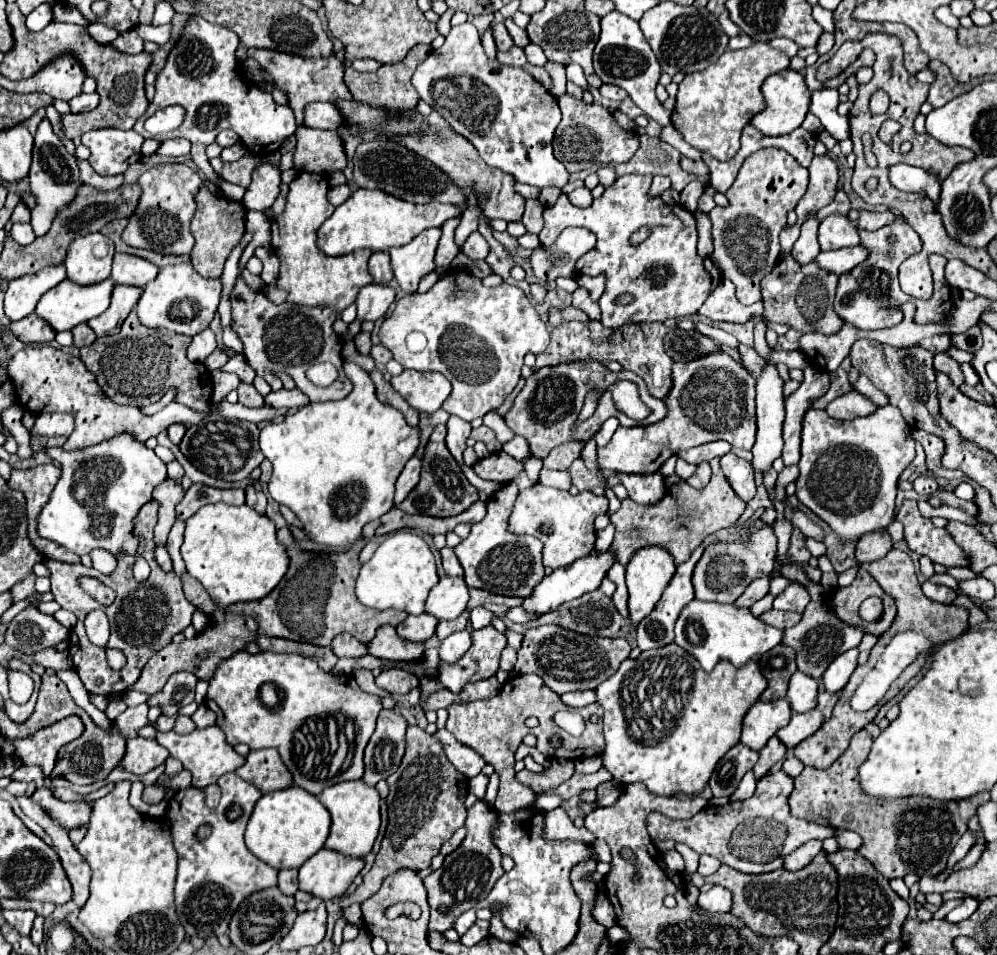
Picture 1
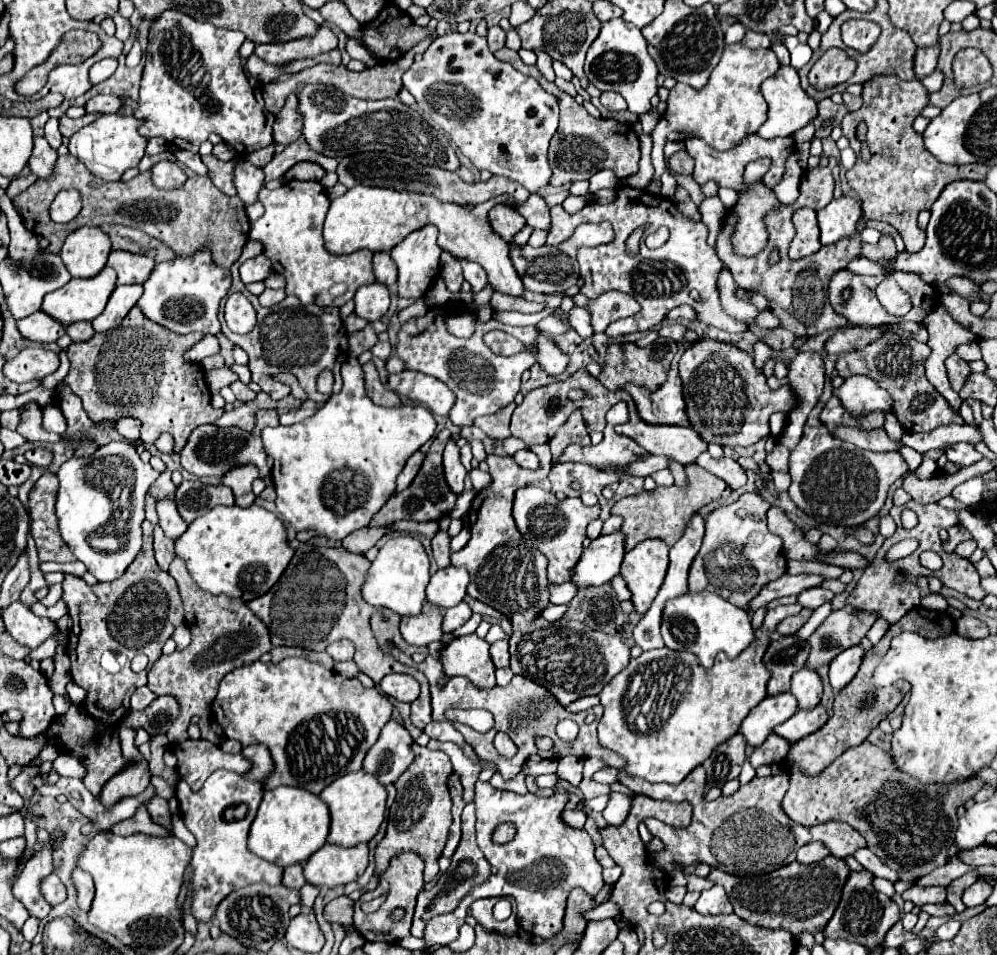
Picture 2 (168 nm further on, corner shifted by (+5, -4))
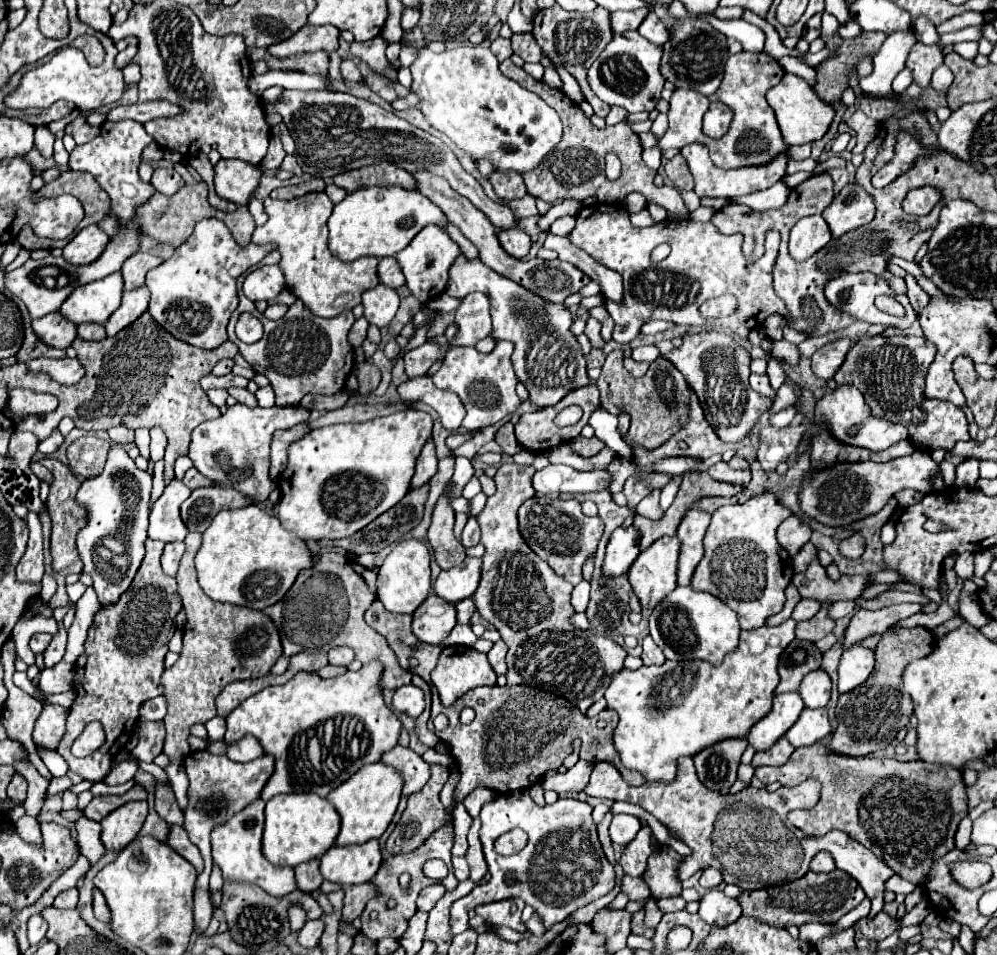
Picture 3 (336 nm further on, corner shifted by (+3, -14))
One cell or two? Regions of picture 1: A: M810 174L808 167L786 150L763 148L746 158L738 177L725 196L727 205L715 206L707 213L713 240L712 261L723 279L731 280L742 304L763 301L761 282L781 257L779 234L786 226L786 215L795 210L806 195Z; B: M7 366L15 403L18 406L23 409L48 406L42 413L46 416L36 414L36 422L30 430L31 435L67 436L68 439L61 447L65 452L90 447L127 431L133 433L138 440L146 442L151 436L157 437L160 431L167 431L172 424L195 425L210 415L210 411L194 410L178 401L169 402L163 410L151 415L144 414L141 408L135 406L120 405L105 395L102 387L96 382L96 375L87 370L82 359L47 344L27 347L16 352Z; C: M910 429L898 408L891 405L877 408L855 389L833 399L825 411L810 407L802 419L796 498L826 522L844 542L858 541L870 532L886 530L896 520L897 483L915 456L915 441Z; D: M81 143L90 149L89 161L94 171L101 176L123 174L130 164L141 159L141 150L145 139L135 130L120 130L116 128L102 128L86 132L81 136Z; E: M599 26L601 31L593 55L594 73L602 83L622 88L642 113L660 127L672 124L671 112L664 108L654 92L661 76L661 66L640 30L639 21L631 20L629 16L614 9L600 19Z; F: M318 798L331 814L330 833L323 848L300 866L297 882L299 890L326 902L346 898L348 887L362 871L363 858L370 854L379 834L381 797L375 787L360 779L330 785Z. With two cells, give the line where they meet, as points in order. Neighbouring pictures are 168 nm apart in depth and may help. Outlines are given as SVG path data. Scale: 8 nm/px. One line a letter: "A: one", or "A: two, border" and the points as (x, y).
A: one
B: two, border (44, 412), (66, 412), (72, 416), (73, 427), (67, 436)
C: two, border (877, 408), (867, 414), (855, 416), (852, 419), (836, 418), (830, 416), (825, 410)
D: one
E: one
F: two, border (323, 848), (329, 848), (344, 855), (362, 859)

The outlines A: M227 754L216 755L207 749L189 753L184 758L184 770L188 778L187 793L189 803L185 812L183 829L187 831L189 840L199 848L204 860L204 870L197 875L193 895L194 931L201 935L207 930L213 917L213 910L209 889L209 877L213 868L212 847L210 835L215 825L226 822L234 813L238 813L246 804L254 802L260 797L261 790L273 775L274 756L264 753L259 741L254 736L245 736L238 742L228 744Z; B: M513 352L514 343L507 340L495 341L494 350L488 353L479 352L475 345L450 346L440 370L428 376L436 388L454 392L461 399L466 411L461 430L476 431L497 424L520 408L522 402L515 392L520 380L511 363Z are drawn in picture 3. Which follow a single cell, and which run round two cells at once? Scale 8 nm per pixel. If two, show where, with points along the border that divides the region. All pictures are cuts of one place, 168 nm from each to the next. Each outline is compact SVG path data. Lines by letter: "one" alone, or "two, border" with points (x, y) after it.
A: two, border (264, 753), (246, 762), (233, 761), (226, 755)
B: one

